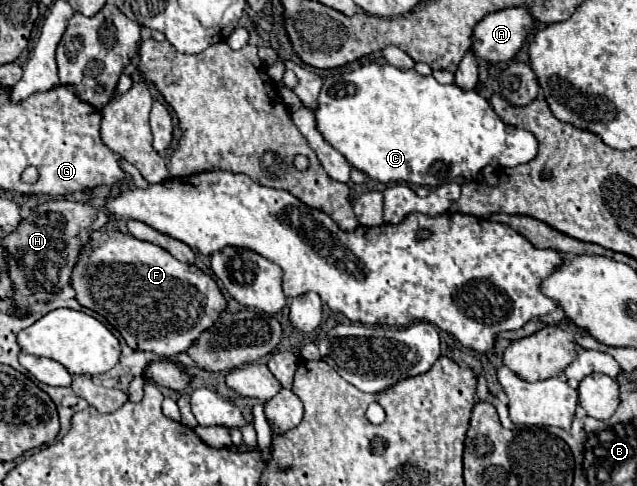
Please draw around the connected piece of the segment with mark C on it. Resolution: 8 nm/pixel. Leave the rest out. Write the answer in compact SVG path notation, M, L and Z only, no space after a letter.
M367 64L353 72L325 78L315 116L323 138L339 150L351 166L383 184L407 182L435 188L453 180L475 180L477 172L489 164L493 168L527 164L537 154L537 138L529 130L507 126L477 90L463 90L457 84L443 86L433 76L399 70L391 64Z

